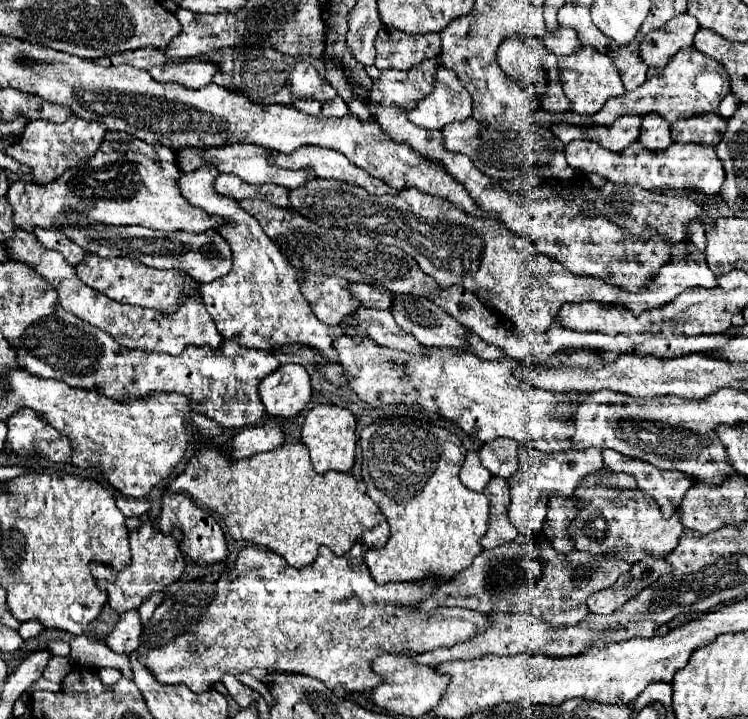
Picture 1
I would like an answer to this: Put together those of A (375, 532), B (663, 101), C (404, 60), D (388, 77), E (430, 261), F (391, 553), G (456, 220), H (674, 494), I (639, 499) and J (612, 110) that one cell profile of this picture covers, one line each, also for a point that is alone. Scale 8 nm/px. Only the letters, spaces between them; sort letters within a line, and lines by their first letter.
A
B J
C
D
E G
F
H
I

